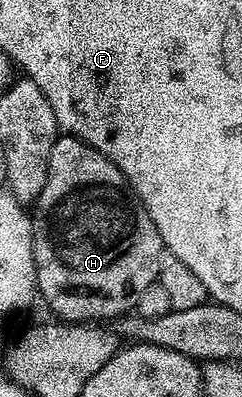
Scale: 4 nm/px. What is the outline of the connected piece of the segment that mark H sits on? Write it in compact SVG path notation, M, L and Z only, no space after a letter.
M69 133L59 134L48 161L48 181L32 211L34 225L34 264L38 274L37 294L67 323L90 323L114 319L130 311L142 294L158 282L164 254L162 238L130 183L94 147Z

